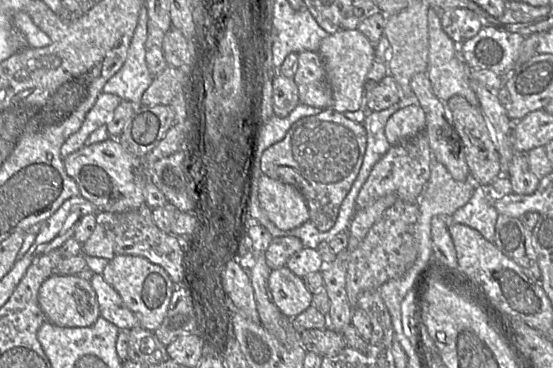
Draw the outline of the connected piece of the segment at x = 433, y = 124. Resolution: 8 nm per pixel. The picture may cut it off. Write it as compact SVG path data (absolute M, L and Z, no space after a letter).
M426 71L415 74L411 79L410 86L418 100L418 104L425 113L426 126L424 131L427 134L433 157L446 167L455 180L465 181L471 179L469 167L464 156L464 145L457 132L452 129L452 113L447 106L447 102L441 101L433 93Z

